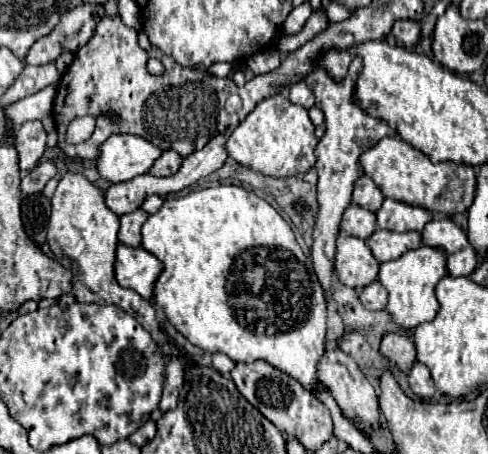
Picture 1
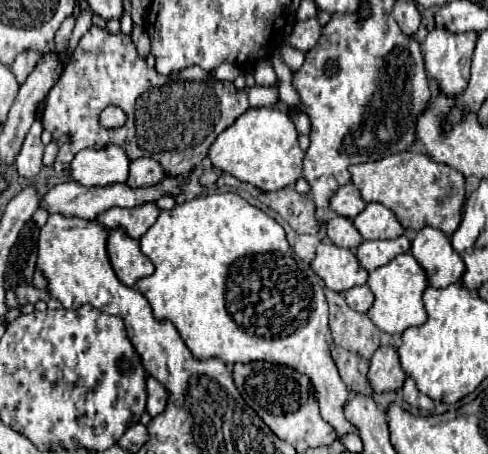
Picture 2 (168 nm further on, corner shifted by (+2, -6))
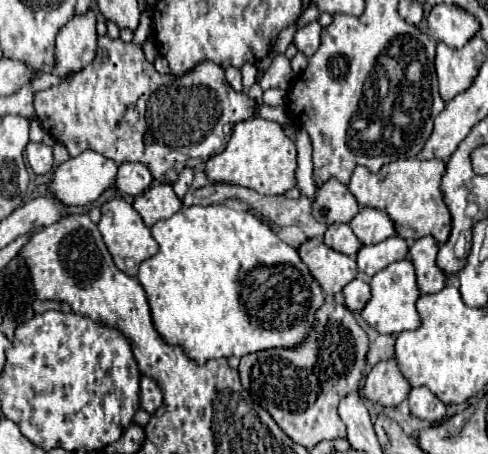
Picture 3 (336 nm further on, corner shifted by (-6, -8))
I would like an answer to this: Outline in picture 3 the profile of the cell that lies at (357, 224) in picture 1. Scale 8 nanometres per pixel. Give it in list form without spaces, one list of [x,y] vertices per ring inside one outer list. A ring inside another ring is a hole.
[[[330,224],[324,234],[324,244],[340,254],[350,256],[350,258],[354,258],[362,246],[348,224]]]

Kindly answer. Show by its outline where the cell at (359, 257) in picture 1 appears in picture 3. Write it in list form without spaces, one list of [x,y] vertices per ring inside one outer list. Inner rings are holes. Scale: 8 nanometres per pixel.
[[[308,238],[302,242],[298,254],[326,294],[340,292],[358,276],[356,260],[328,248],[320,238]]]

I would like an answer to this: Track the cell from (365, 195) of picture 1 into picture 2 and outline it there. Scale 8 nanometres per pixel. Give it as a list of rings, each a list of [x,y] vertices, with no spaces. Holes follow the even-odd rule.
[[[346,184],[346,186],[342,186],[342,188],[332,196],[330,208],[332,208],[334,212],[338,212],[340,216],[356,218],[356,216],[366,208],[366,202],[362,200],[360,190],[358,190],[354,184]]]

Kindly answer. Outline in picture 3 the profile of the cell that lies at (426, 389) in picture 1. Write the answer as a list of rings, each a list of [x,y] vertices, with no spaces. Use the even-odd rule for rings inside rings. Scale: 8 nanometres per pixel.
[[[424,386],[410,390],[408,404],[410,404],[410,414],[420,420],[440,422],[446,414],[446,406]]]

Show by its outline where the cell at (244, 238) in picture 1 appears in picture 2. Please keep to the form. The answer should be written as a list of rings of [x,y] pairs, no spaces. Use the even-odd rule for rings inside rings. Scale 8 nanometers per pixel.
[[[212,194],[212,196],[200,196],[200,198],[194,198],[190,202],[184,202],[184,204],[176,204],[172,210],[162,210],[156,224],[150,226],[150,230],[140,238],[140,248],[142,252],[152,260],[154,264],[154,274],[148,276],[148,278],[142,278],[136,288],[146,296],[146,300],[150,302],[152,306],[152,312],[156,318],[164,318],[164,320],[170,320],[178,334],[182,336],[184,344],[190,348],[190,352],[198,358],[198,360],[206,360],[206,358],[220,358],[222,362],[226,364],[236,364],[236,362],[242,362],[242,364],[250,364],[250,362],[270,362],[270,364],[282,364],[282,366],[288,366],[304,376],[310,378],[312,386],[314,386],[314,392],[316,392],[316,398],[320,402],[320,414],[322,418],[332,424],[338,432],[338,436],[342,438],[344,434],[348,432],[356,432],[356,428],[344,418],[344,412],[342,412],[342,406],[344,402],[350,398],[350,392],[346,388],[346,384],[342,382],[340,374],[338,374],[338,368],[330,356],[330,328],[328,328],[328,302],[326,302],[326,296],[322,292],[322,280],[316,276],[316,272],[312,270],[312,266],[306,268],[304,262],[300,262],[296,258],[296,254],[292,252],[288,240],[286,240],[286,232],[284,228],[274,220],[270,218],[268,214],[264,214],[260,208],[252,206],[250,202],[246,202],[244,198],[240,198],[238,194]]]

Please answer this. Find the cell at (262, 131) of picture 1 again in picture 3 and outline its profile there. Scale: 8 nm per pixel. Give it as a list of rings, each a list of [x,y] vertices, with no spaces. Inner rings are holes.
[[[248,118],[236,124],[232,138],[224,152],[214,154],[206,162],[206,176],[214,184],[238,184],[250,190],[256,190],[264,196],[278,196],[296,186],[296,146],[284,134],[278,122],[264,118]]]

